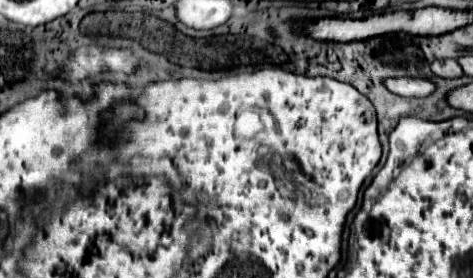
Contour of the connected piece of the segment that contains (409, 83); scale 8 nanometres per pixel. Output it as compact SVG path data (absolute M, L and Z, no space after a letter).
M391 78L391 80L385 80L385 86L393 94L399 94L405 98L427 98L437 90L433 82L423 78Z

